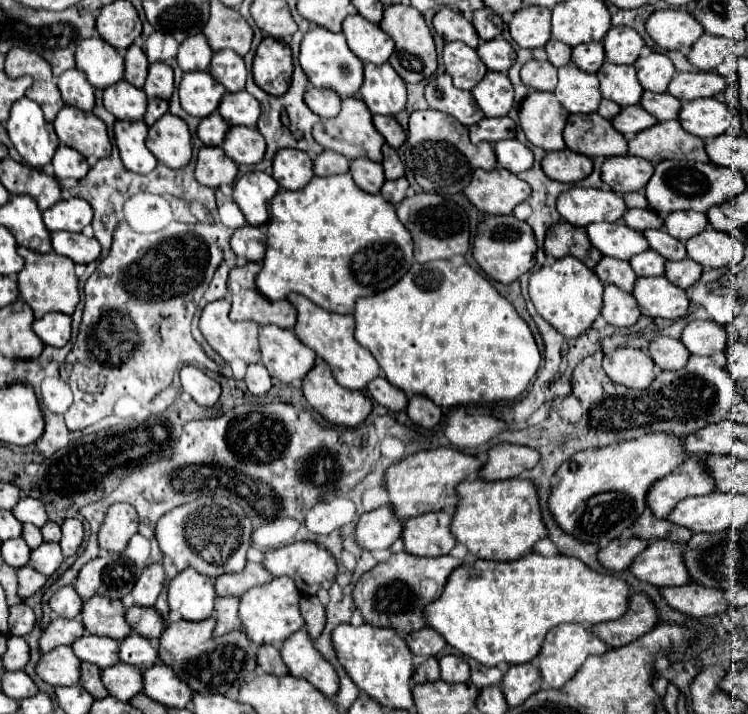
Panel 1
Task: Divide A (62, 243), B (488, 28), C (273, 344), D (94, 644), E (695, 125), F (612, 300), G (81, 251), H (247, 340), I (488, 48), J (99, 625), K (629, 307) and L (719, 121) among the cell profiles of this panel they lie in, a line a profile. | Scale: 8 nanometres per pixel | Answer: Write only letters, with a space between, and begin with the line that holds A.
A G
B
C
D
E L
F K
H
I
J

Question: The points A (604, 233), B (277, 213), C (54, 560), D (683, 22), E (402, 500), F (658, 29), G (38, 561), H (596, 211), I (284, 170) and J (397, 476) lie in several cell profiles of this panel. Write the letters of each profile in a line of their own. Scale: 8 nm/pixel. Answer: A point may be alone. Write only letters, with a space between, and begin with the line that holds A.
A
B
C G
D F
E J
H
I

